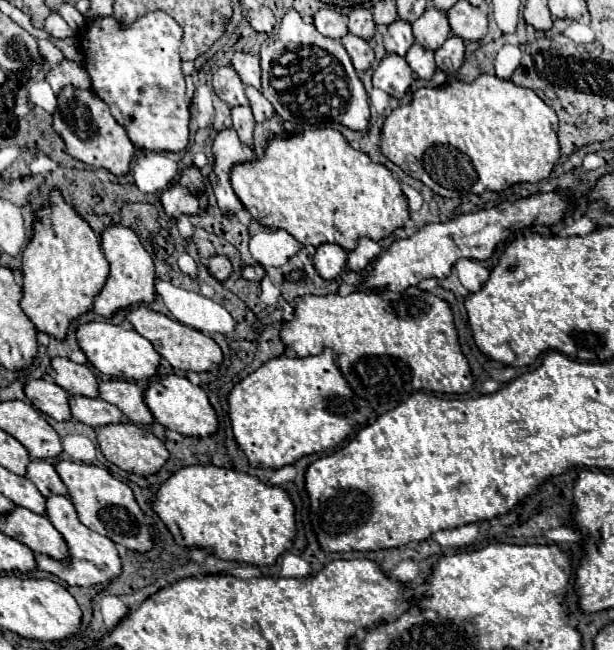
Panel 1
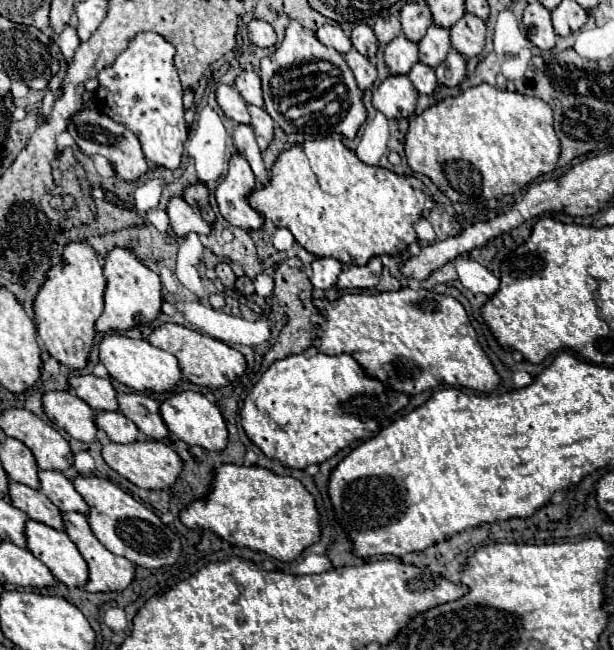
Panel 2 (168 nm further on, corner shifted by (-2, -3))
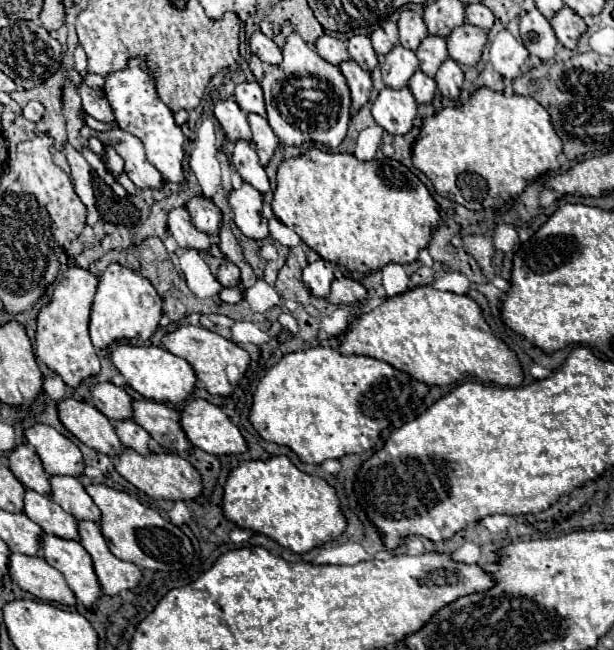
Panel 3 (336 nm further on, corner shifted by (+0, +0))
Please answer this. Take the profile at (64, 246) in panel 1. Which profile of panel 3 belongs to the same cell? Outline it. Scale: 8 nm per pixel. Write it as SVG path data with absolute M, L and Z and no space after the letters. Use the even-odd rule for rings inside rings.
M71 266L65 272L65 280L61 280L47 306L37 314L37 358L45 362L55 374L63 378L67 386L77 386L83 378L95 376L99 372L99 358L89 338L89 320L91 320L91 304L97 290L97 276L81 266Z

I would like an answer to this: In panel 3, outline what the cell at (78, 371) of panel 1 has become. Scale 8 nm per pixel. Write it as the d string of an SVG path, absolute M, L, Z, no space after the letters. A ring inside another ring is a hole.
M97 382L91 386L91 404L111 422L131 418L131 396L113 382Z

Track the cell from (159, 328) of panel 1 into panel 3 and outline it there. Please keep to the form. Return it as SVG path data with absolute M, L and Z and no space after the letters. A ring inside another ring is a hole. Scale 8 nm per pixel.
M191 324L189 326L179 326L177 330L167 332L163 336L161 346L165 350L169 350L171 354L187 360L193 366L197 378L205 384L209 394L227 396L227 394L234 392L244 376L247 366L249 366L249 354L241 346L237 346L231 340L225 340L223 336L211 332L203 326L191 326Z

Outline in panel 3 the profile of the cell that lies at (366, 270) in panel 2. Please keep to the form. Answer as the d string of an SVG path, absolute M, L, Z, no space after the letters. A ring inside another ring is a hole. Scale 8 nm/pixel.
M335 278L331 284L329 302L331 304L351 304L355 300L363 300L367 296L365 286L355 278Z

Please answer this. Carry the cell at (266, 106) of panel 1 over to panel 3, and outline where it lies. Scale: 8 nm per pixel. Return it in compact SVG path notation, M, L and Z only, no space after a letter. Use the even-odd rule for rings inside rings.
M249 114L247 118L249 118L249 124L251 124L255 150L257 150L257 154L259 154L261 164L265 166L265 164L271 160L271 156L273 156L279 140L277 140L277 136L271 132L271 126L269 126L267 118L263 118L263 116L259 116L259 114Z

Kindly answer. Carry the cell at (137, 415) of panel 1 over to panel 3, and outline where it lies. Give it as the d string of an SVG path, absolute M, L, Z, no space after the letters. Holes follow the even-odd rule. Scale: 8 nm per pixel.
M135 400L133 422L147 430L167 452L191 452L193 448L181 430L179 412L163 402Z

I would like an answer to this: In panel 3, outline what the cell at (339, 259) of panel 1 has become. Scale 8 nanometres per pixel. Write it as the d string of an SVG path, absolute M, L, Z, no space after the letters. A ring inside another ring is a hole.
M317 260L307 264L303 270L303 282L315 296L329 296L331 282L333 282L333 264L327 260Z

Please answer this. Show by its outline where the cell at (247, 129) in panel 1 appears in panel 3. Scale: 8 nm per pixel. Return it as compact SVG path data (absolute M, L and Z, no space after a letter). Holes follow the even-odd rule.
M237 140L233 156L231 156L237 172L245 182L255 186L259 192L269 192L269 178L265 174L265 168L259 164L259 156L251 142L247 140Z

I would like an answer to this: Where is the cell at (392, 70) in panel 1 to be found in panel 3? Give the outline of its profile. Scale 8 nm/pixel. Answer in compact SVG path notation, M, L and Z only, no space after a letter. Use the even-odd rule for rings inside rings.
M383 88L377 100L371 106L375 122L387 130L389 134L405 134L413 128L413 118L417 114L417 102L411 90L399 88Z

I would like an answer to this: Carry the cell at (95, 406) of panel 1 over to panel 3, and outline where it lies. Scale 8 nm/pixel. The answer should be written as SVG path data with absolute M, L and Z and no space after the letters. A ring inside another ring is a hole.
M121 420L115 424L115 432L121 438L123 446L137 450L139 454L149 454L149 434L137 426L133 420Z

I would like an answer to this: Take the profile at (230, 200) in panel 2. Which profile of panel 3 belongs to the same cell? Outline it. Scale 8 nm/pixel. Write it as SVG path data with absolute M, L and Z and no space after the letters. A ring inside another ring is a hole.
M243 182L241 188L229 190L227 202L235 214L235 224L247 238L263 240L269 234L267 222L263 218L263 196L259 190Z

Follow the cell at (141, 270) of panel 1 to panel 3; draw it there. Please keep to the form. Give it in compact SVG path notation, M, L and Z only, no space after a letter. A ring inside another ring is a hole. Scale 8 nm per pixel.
M113 262L99 276L97 294L93 300L91 322L89 322L89 334L91 334L93 346L99 350L121 338L149 340L151 334L155 332L155 328L159 326L161 314L163 314L161 298L159 298L155 286L139 272Z

